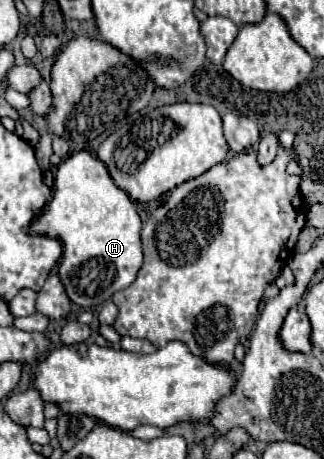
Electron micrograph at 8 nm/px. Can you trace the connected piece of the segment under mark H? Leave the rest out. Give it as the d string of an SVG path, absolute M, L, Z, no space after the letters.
M89 151L73 153L59 163L57 175L55 175L53 197L45 205L41 215L33 221L31 233L49 235L63 243L63 259L59 265L59 277L67 289L69 299L75 305L85 307L85 309L89 307L95 309L103 305L105 301L109 301L113 293L129 287L135 281L137 271L143 265L143 251L141 251L141 237L139 237L141 217L135 205L131 203L131 199L125 195L125 191L121 191L113 183L111 175L107 173L105 163L101 163Z

